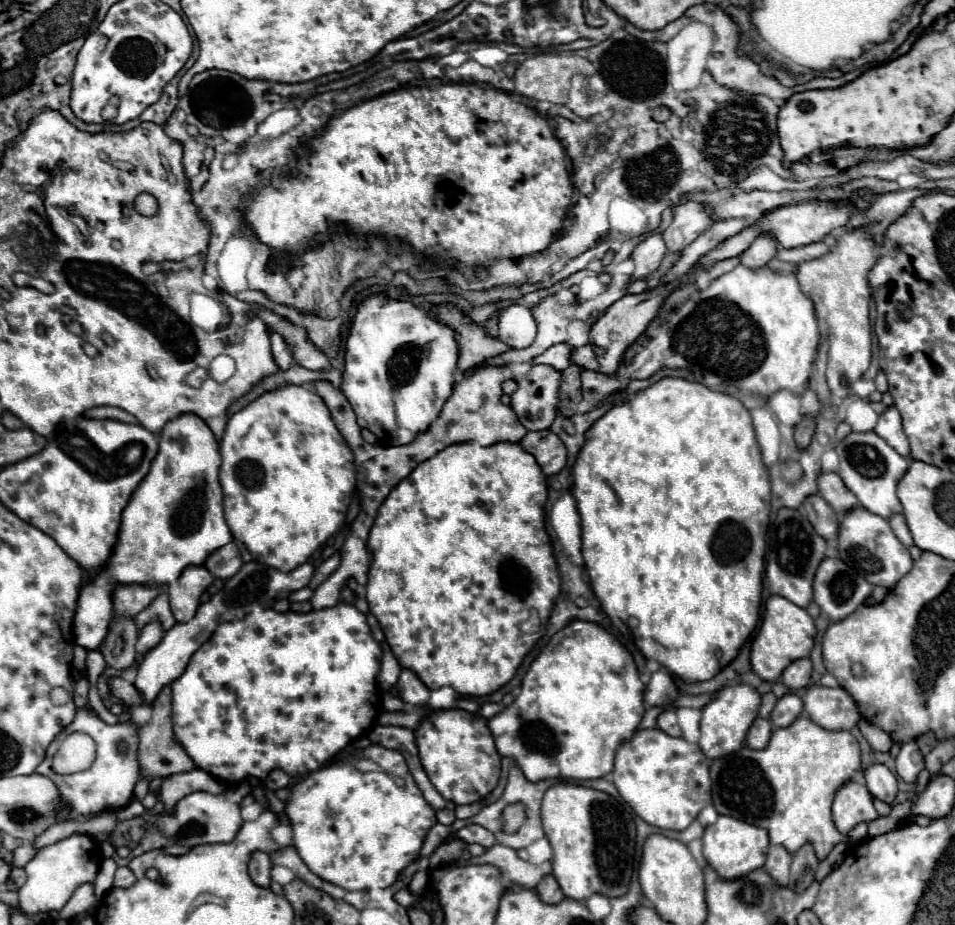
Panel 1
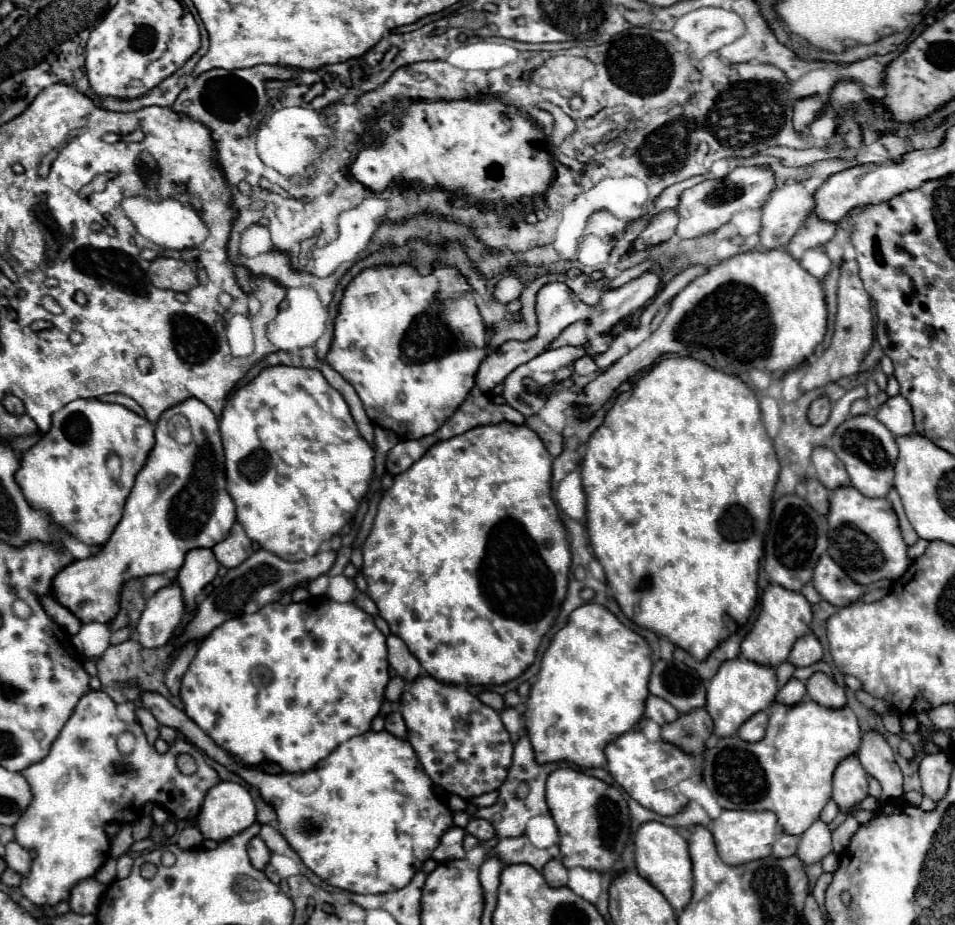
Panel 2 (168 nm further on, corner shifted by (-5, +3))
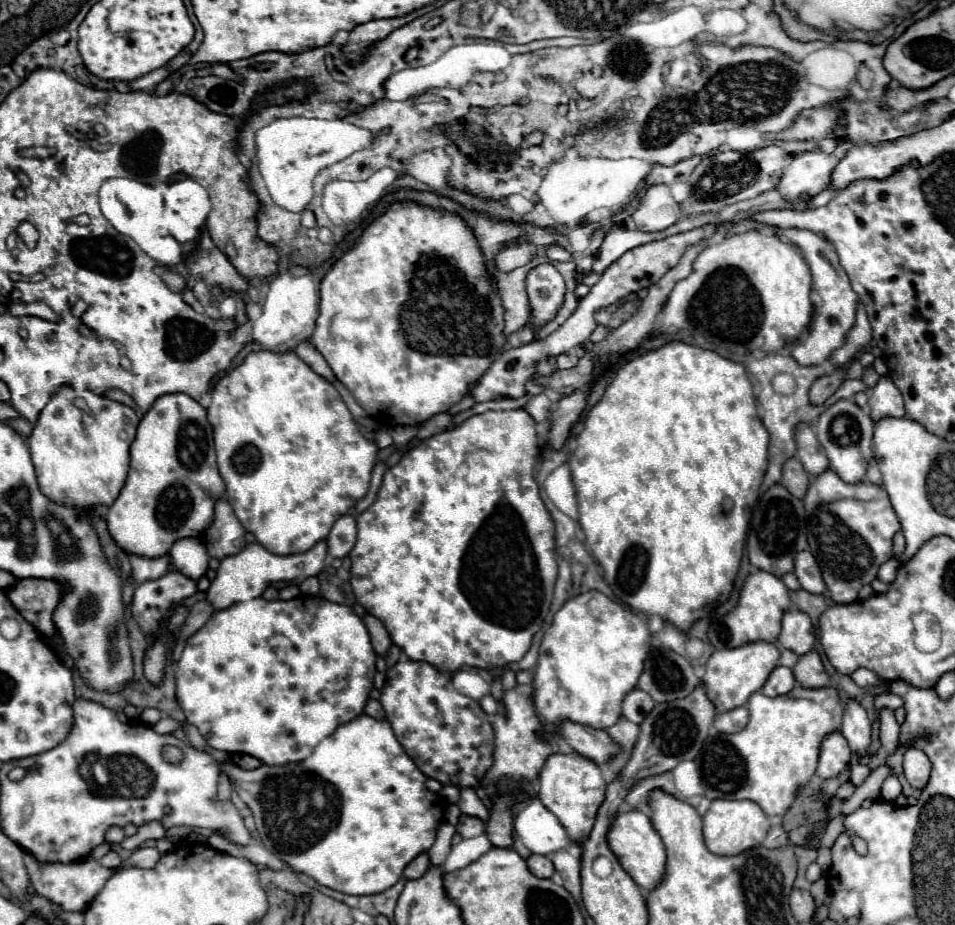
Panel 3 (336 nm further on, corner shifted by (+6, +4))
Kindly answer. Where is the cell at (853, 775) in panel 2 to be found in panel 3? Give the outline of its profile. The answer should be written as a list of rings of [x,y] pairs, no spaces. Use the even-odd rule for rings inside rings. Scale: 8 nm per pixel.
[[[832,733],[822,741],[822,749],[820,749],[820,761],[818,761],[818,769],[816,775],[820,779],[834,779],[838,777],[846,765],[850,763],[850,749],[848,743],[844,741],[844,737],[840,733]]]

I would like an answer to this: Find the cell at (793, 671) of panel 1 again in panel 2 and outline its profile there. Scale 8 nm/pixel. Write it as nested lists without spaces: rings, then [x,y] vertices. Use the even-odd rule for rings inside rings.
[[[813,632],[801,636],[795,642],[795,646],[793,646],[791,654],[789,654],[789,662],[795,664],[797,668],[799,666],[811,666],[811,664],[819,662],[821,658],[823,658],[823,648],[821,648],[821,644],[819,644],[819,640],[817,640],[817,636]]]

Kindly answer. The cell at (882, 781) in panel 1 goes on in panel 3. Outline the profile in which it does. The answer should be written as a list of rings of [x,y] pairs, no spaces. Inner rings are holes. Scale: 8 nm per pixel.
[[[848,701],[844,705],[844,721],[840,733],[848,741],[852,753],[856,753],[858,757],[868,755],[868,749],[872,745],[872,723],[856,701]]]

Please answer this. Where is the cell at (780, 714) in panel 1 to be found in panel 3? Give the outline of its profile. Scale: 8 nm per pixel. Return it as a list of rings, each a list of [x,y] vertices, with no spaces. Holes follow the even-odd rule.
[[[776,667],[770,673],[768,681],[764,683],[762,693],[766,697],[780,697],[780,695],[788,695],[794,689],[794,685],[796,685],[796,679],[792,675],[792,669],[788,669],[788,667]]]

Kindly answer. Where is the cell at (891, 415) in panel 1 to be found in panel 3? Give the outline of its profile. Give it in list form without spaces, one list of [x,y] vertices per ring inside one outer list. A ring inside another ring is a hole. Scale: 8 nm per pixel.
[[[882,377],[874,389],[870,389],[868,397],[870,417],[874,421],[880,421],[884,417],[904,417],[904,401],[900,397],[900,391],[896,385],[892,385],[890,377]]]

